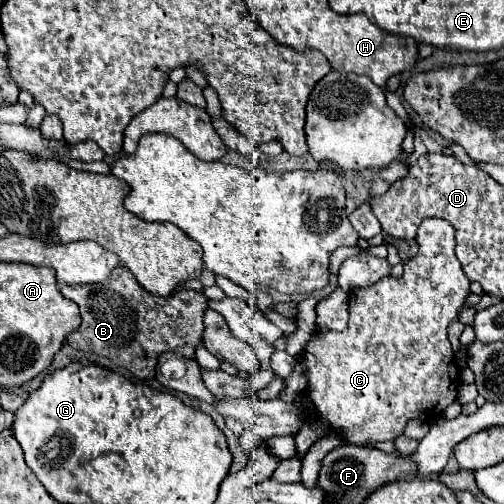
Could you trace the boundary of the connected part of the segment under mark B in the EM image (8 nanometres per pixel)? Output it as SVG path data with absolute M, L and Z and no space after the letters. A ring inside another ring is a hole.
M123 265L115 267L109 275L107 281L103 283L87 283L87 285L67 285L61 287L61 293L75 301L79 305L81 311L81 325L77 331L73 331L67 341L71 347L81 349L81 351L91 351L97 355L103 355L107 359L111 359L115 365L125 367L127 371L131 371L135 377L139 379L153 379L155 377L155 361L161 353L165 351L175 351L185 359L195 359L195 349L203 345L203 313L209 307L209 297L205 293L197 293L191 289L179 289L169 297L157 297L147 293L131 275L129 269L125 269ZM135 311L141 311L141 317L135 317Z

